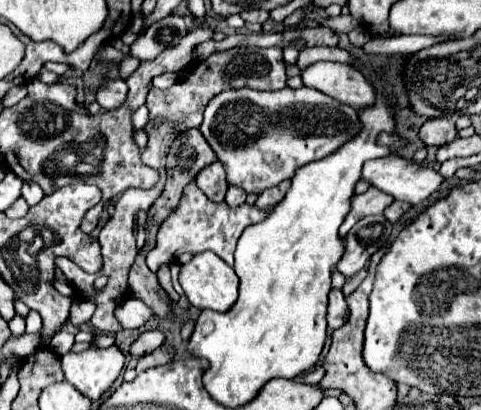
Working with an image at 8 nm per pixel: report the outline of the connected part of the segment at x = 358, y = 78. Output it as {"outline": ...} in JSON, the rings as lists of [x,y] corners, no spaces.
{"outline":[[[318,61],[306,67],[300,73],[304,85],[318,89],[354,109],[370,107],[376,99],[376,93],[368,79],[354,63],[326,63]]]}

